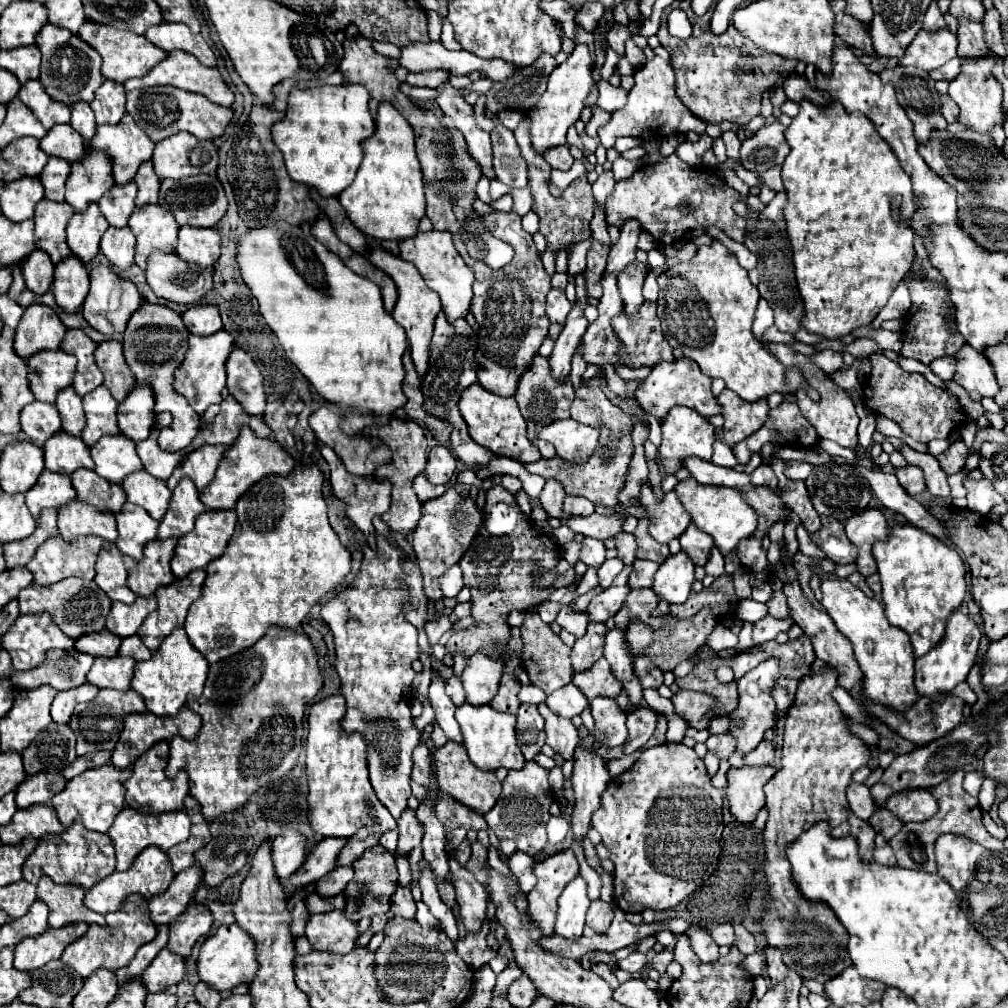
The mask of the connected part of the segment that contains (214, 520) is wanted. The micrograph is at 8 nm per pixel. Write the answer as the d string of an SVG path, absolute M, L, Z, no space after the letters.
M229 509L229 511L205 511L197 519L193 531L183 535L183 539L179 539L179 543L175 547L175 555L171 559L171 571L173 571L175 579L183 579L191 571L205 569L211 561L219 559L219 555L225 553L225 547L227 547L231 535L233 535L235 523L237 523L237 515L235 515L233 509Z

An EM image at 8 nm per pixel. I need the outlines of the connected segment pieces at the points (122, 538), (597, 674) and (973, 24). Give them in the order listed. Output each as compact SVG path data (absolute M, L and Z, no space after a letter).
M125 503L123 511L115 515L119 539L115 545L133 559L143 557L143 547L157 537L157 521L143 511L143 507L135 507L133 503Z
M607 659L595 661L589 669L573 673L573 683L587 695L587 699L593 699L595 695L611 695L617 697L623 689L621 681L613 675Z
M959 19L959 55L981 55L987 49L987 43L983 39L983 25L979 21Z

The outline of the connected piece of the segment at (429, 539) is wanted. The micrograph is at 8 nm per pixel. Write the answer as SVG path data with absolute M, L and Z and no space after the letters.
M451 485L451 497L459 499L459 505L453 499L449 499L449 491L437 499L425 501L421 521L419 521L417 529L413 531L413 535L409 537L415 557L417 557L417 565L421 569L425 595L431 601L443 597L439 579L443 577L443 573L449 567L453 567L461 561L461 557L471 549L473 539L479 535L479 529L483 527L483 511L477 507L477 501L471 499L471 495L463 495L461 491L455 489L455 485Z

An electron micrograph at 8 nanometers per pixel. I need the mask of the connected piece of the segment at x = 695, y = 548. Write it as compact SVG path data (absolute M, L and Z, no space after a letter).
M691 523L687 527L687 531L679 537L683 551L687 551L693 559L695 565L705 565L709 551L713 547L713 539L711 535L707 535L705 531L699 531L699 527L695 527L695 523Z

